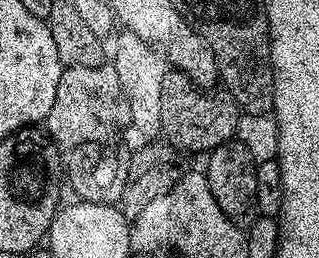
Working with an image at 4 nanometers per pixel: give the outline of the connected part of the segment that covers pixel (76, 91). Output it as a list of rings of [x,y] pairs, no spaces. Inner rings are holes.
[[[111,63],[97,67],[64,68],[61,83],[57,83],[57,99],[49,107],[45,132],[60,150],[70,151],[91,142],[107,143],[114,133],[130,126],[129,100],[121,89],[117,72]]]

